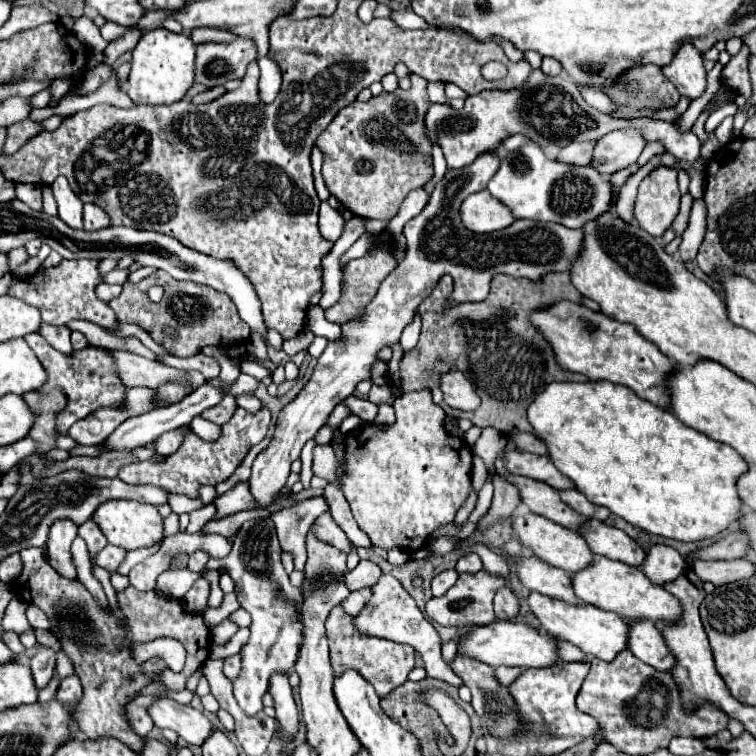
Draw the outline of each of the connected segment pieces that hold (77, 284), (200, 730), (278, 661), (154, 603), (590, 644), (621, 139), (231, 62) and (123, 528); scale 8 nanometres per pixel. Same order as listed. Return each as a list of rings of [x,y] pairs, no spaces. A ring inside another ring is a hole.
[[[62,259],[60,265],[38,271],[32,277],[16,283],[8,295],[26,301],[32,307],[38,307],[42,321],[48,325],[66,325],[72,319],[86,319],[100,327],[112,327],[116,323],[114,311],[94,295],[94,287],[100,283],[100,277],[102,275],[98,273],[98,261],[94,259]]]
[[[156,699],[148,711],[156,727],[176,731],[188,745],[204,743],[212,731],[212,725],[204,713],[190,705],[180,705],[174,699]]]
[[[270,519],[246,521],[236,537],[226,569],[236,585],[238,603],[252,617],[250,639],[242,647],[242,675],[234,681],[234,697],[246,715],[262,711],[262,695],[268,691],[268,679],[274,671],[292,671],[294,655],[298,655],[298,603],[302,603],[300,589],[292,587],[288,573],[282,567],[282,549]]]
[[[42,547],[24,549],[20,551],[20,557],[24,569],[14,581],[16,595],[46,613],[50,631],[60,639],[60,651],[70,657],[70,661],[74,663],[74,671],[80,677],[84,695],[74,707],[74,721],[78,723],[80,731],[84,731],[90,739],[116,737],[122,739],[122,743],[126,743],[128,747],[142,751],[144,739],[130,731],[124,719],[124,705],[132,699],[132,695],[136,695],[144,685],[150,683],[150,677],[142,673],[142,665],[136,663],[130,647],[134,643],[148,643],[158,637],[178,639],[188,651],[184,671],[172,673],[170,669],[162,669],[156,679],[172,691],[182,691],[186,689],[188,677],[208,657],[210,631],[206,629],[202,615],[186,613],[180,601],[162,597],[156,591],[140,593],[134,587],[126,587],[124,591],[116,593],[118,609],[124,615],[124,619],[118,619],[112,609],[104,609],[98,605],[94,595],[80,583],[80,579],[68,579],[54,567],[50,567],[50,563],[46,563]]]
[[[532,591],[528,597],[528,605],[532,609],[532,613],[538,617],[538,621],[546,627],[546,631],[558,639],[564,639],[576,647],[580,647],[586,655],[590,657],[598,657],[602,661],[610,661],[614,659],[614,655],[618,655],[618,651],[626,649],[626,635],[628,635],[628,621],[598,609],[594,605],[588,603],[578,603],[578,605],[568,605],[566,601],[554,599],[554,597],[546,597],[542,593]]]
[[[634,129],[612,131],[596,141],[590,165],[602,177],[608,177],[618,169],[624,169],[630,163],[636,163],[644,145],[646,145],[644,139]]]
[[[238,37],[234,43],[202,43],[196,51],[196,83],[216,87],[244,77],[248,63],[254,59],[256,47],[252,39]]]
[[[110,499],[102,505],[98,505],[98,509],[92,515],[92,521],[98,523],[98,527],[102,529],[102,533],[106,535],[110,545],[118,545],[126,551],[132,551],[138,547],[148,547],[162,539],[162,517],[154,505],[134,503],[134,501],[126,501],[126,499]]]

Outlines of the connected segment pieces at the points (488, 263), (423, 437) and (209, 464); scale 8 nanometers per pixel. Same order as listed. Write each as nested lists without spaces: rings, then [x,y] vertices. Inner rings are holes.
[[[488,151],[464,169],[446,171],[444,179],[436,185],[422,213],[404,225],[404,235],[408,241],[404,259],[398,261],[394,271],[380,283],[376,297],[364,307],[362,315],[350,319],[350,323],[342,323],[340,341],[328,343],[324,353],[318,357],[318,363],[304,389],[280,411],[270,445],[256,457],[248,483],[252,495],[262,507],[268,507],[272,497],[284,487],[290,473],[290,463],[300,457],[304,443],[310,441],[314,433],[326,423],[330,411],[342,399],[346,399],[346,395],[352,395],[354,387],[360,381],[370,379],[370,369],[378,361],[380,349],[400,341],[402,329],[412,321],[418,305],[428,297],[428,291],[436,287],[442,275],[450,273],[454,277],[452,301],[464,303],[486,299],[490,291],[490,281],[498,273],[540,279],[544,273],[570,269],[570,263],[580,251],[580,229],[568,229],[558,223],[526,219],[514,221],[510,227],[486,235],[476,235],[462,227],[458,215],[460,199],[466,199],[466,195],[486,189],[488,179],[494,175],[494,171],[498,171],[498,167],[498,151]]]
[[[422,389],[418,393],[404,393],[396,399],[396,421],[392,425],[376,425],[374,435],[358,443],[354,451],[350,451],[350,441],[344,443],[344,459],[338,461],[332,445],[316,445],[312,471],[314,475],[326,479],[328,483],[340,483],[344,497],[352,507],[352,515],[358,527],[370,537],[374,547],[390,550],[398,547],[409,554],[424,547],[428,537],[454,521],[456,511],[468,499],[472,491],[472,453],[464,439],[454,437],[444,427],[444,409],[432,401],[432,389]],[[342,467],[342,475],[338,477],[336,469]]]
[[[238,407],[234,411],[232,419],[222,425],[222,433],[216,441],[204,441],[194,431],[186,431],[184,441],[176,453],[162,457],[160,461],[150,457],[140,463],[130,463],[120,469],[118,477],[132,485],[150,483],[150,485],[158,485],[170,493],[184,493],[188,497],[198,497],[200,485],[216,485],[216,483],[228,479],[236,471],[236,467],[242,463],[242,459],[246,457],[250,447],[260,443],[266,437],[268,425],[270,425],[270,411],[266,407],[260,409],[258,413],[248,413]]]

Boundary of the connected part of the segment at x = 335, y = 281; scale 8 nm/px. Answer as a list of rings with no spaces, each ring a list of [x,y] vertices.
[[[334,243],[332,251],[322,259],[322,309],[328,309],[340,299],[340,259],[348,249],[350,247],[344,247],[344,243]]]

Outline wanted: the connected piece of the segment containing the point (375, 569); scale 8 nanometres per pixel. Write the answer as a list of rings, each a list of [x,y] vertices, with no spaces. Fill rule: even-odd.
[[[362,559],[358,563],[358,567],[352,569],[350,575],[346,575],[346,583],[350,583],[350,591],[356,591],[362,587],[376,585],[380,577],[382,577],[382,569],[376,563],[372,563],[370,559]]]

